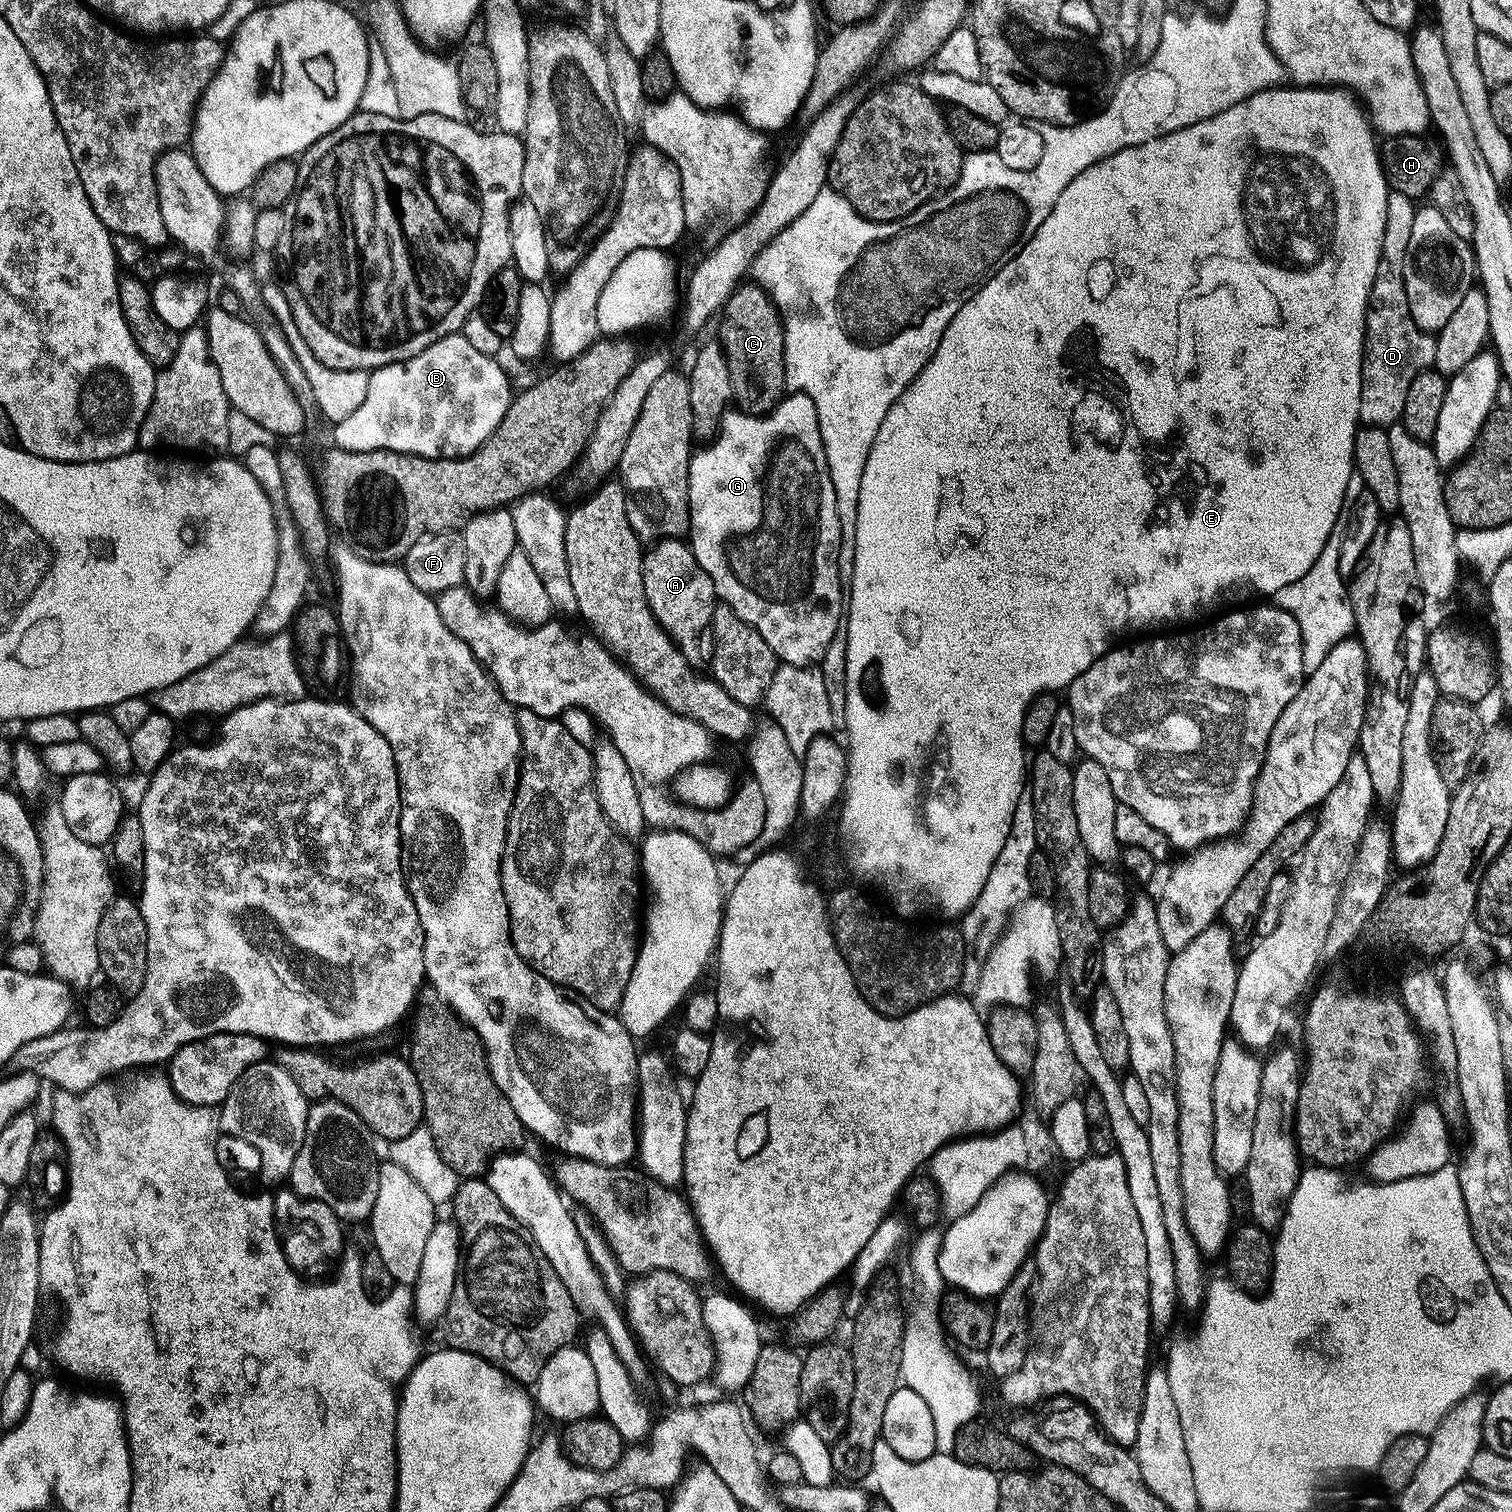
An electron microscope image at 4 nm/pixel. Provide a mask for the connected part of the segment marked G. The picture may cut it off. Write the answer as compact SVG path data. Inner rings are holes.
M789 395L781 400L774 411L767 414L749 414L743 410L729 410L720 423L720 432L715 440L707 445L705 452L697 451L692 457L688 475L688 497L692 511L690 547L702 570L710 574L716 587L717 597L733 608L733 613L744 623L748 623L766 640L781 665L790 668L816 668L823 665L826 650L834 642L834 634L842 631L846 620L846 589L838 574L838 554L844 541L842 522L838 518L838 498L834 482L830 478L828 465L828 446L820 429L818 410L809 396Z

